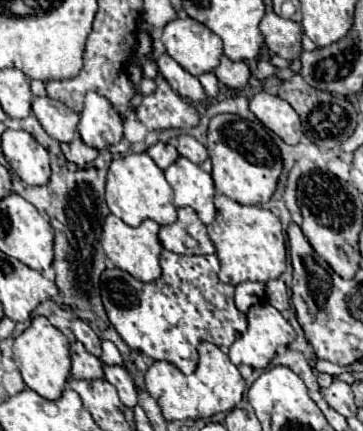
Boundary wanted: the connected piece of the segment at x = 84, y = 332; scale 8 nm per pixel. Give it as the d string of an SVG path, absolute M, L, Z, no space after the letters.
M72 320L70 330L74 332L76 340L80 340L80 342L86 346L86 350L88 350L90 354L94 354L94 356L98 356L98 358L102 356L100 338L98 338L98 334L96 334L84 320Z

